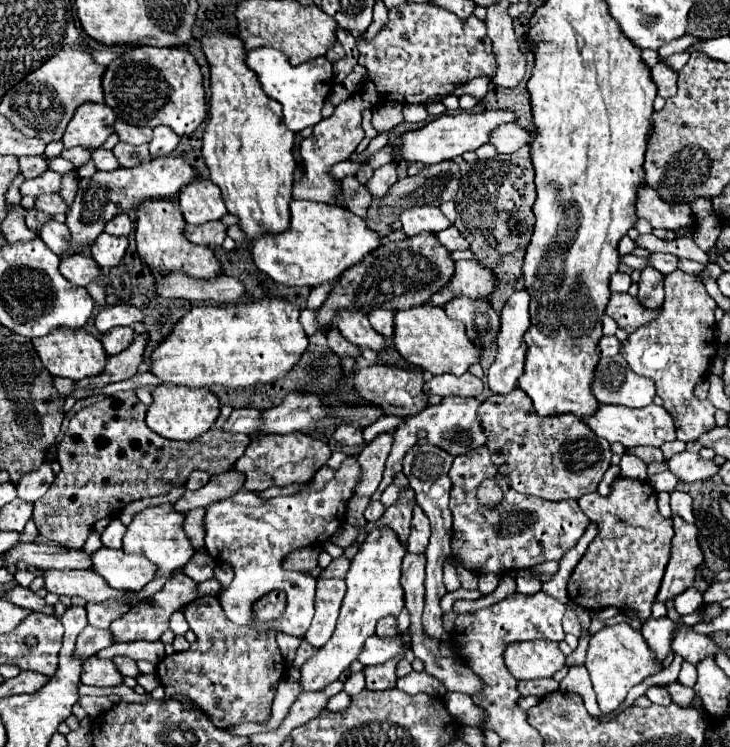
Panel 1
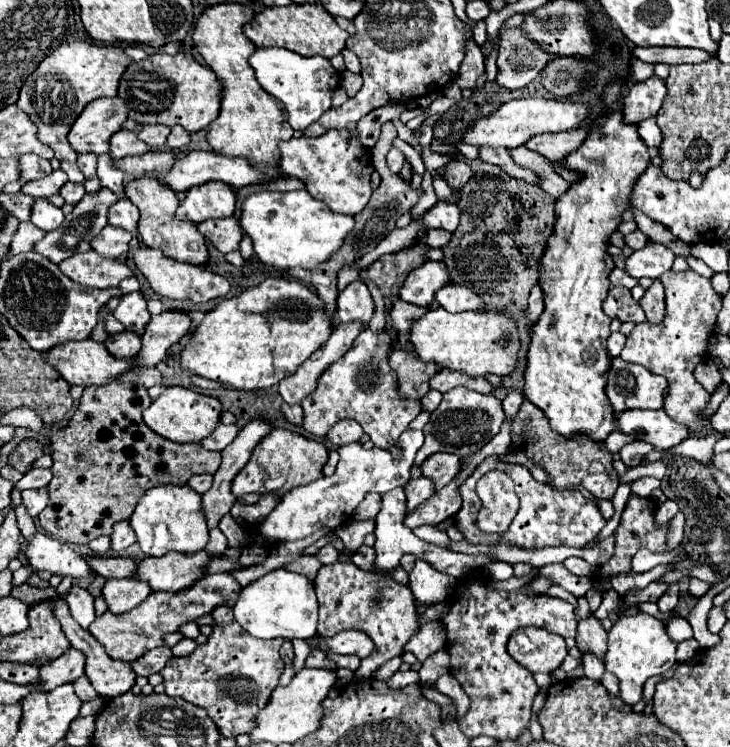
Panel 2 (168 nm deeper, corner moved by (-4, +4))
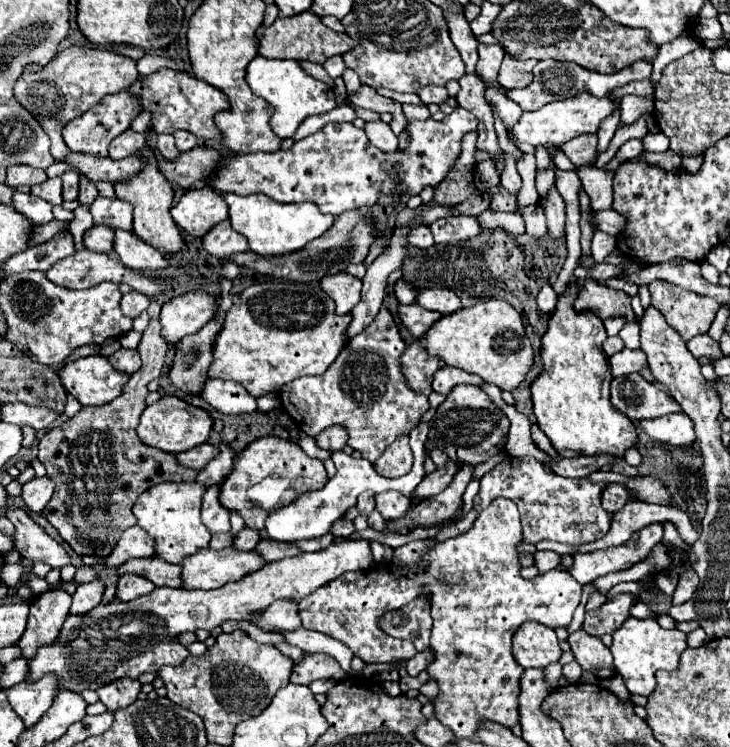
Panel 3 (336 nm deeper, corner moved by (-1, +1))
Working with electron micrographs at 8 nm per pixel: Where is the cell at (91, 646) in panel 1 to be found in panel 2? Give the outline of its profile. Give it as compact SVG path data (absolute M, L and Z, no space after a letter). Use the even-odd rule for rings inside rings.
M69 648L61 658L39 668L39 684L31 684L31 690L51 692L61 684L71 684L85 674L85 654Z

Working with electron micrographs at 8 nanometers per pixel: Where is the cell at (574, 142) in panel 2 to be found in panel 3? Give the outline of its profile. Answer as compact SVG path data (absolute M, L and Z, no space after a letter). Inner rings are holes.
M586 133L582 137L574 137L574 141L566 141L564 145L560 145L560 149L578 167L578 165L586 165L586 163L590 163L594 159L596 141L598 139L596 139L594 133Z

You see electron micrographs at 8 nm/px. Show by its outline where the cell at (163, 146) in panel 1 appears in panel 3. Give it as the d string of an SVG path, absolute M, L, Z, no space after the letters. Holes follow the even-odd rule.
M176 131L176 133L174 133L174 143L176 143L178 149L190 151L192 147L198 145L198 139L196 139L192 133L188 133L188 131Z

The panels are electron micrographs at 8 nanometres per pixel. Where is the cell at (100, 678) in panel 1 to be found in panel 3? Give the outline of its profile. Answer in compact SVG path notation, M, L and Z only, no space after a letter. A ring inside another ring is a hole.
M116 679L110 685L102 685L100 689L96 689L100 701L108 707L108 711L120 709L124 705L130 705L136 701L138 693L140 693L140 681L138 679Z

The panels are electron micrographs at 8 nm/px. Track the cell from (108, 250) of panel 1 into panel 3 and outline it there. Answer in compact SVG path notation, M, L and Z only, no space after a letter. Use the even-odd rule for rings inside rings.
M94 225L84 233L84 247L90 251L108 253L114 249L114 231L106 229L104 225Z

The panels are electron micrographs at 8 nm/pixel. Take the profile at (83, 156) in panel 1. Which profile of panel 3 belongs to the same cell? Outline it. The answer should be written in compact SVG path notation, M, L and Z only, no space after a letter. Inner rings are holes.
M80 173L80 203L90 205L96 197L98 197L98 189L96 189L96 185L94 185L88 177L84 177L84 175Z

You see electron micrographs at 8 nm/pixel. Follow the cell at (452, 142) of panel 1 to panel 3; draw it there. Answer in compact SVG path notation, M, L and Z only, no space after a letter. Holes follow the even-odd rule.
M580 93L578 97L570 97L570 99L562 99L562 101L552 101L548 105L544 105L542 109L536 111L524 111L522 117L518 119L518 123L514 123L508 131L508 139L510 143L518 145L518 143L530 143L534 147L538 145L562 145L582 133L596 133L598 125L604 117L608 117L612 113L612 99L610 97L594 97L590 93Z

